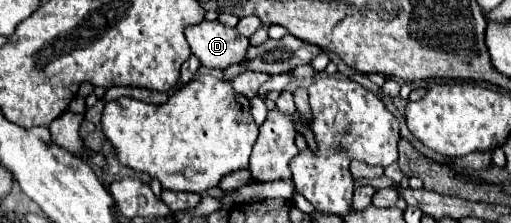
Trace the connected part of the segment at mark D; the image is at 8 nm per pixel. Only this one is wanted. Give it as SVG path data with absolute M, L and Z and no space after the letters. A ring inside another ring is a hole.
M203 20L197 26L189 26L189 30L185 30L185 36L191 46L191 52L199 58L201 66L205 68L223 72L233 64L249 62L249 40L241 38L241 34L237 34L235 28L223 26L217 20Z

